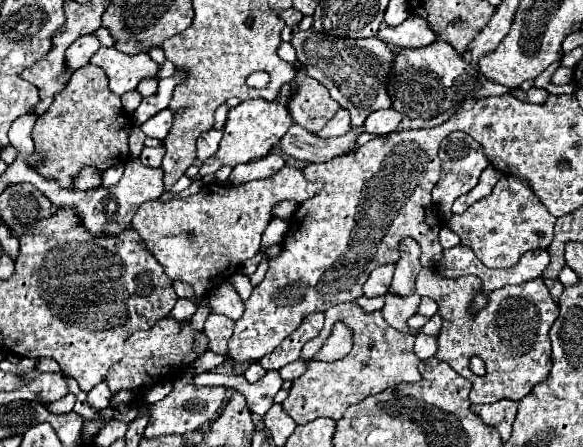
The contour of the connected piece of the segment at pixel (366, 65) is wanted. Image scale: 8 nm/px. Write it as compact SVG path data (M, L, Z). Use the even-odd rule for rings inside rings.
M309 29L297 31L297 35L291 39L291 45L295 47L297 59L301 65L305 65L307 73L325 85L331 97L351 113L353 127L363 125L369 113L391 107L387 79L395 61L395 53L381 39L337 39Z

